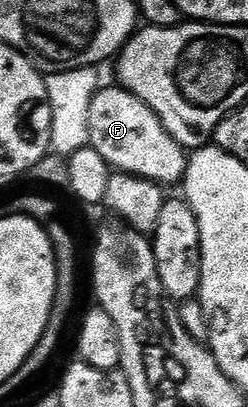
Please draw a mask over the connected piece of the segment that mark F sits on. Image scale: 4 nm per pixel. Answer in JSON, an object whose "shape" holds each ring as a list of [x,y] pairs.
{"shape":[[[100,86],[89,108],[88,144],[105,157],[107,166],[125,175],[136,175],[160,185],[178,184],[187,172],[188,152],[161,125],[157,113],[123,87]]]}

